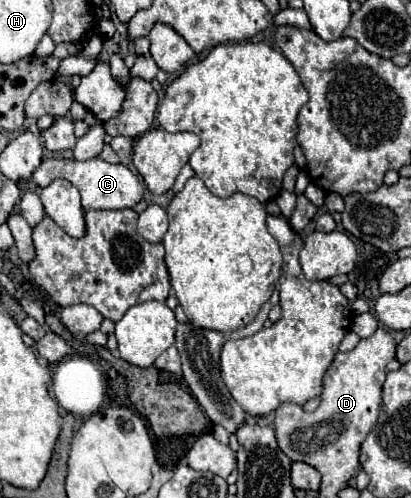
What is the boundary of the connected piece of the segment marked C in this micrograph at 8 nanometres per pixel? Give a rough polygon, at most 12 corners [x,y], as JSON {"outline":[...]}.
{"outline":[[42,160],[32,180],[72,182],[86,210],[134,208],[144,180],[124,164]]}

